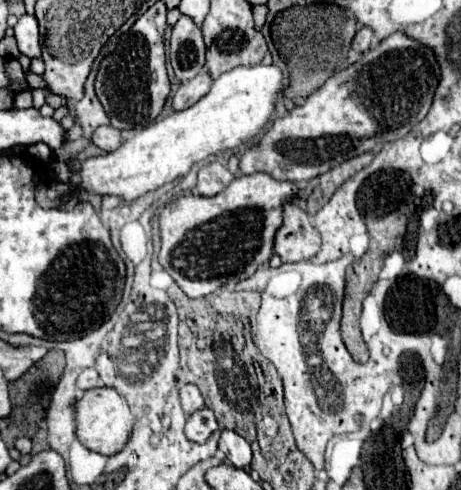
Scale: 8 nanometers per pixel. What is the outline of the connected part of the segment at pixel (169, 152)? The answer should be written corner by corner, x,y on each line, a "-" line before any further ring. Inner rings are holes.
276,65
236,67
220,75
212,89
192,107
176,111
166,119
136,131
116,151
102,157
92,157
82,163
82,169
72,175
72,189
84,187
96,195
118,195
126,201
162,187
190,171
190,167
208,155
224,149
234,149
262,131
274,111
276,95
282,91
282,71

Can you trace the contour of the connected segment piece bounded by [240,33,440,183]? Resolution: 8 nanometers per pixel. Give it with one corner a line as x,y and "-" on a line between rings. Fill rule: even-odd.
394,33
382,39
378,47
366,51
356,63
334,73
302,105
276,119
256,145
244,149
240,171
244,175
260,171
276,181
306,183
346,159
372,151
384,141
402,139
426,117
438,79
440,69
432,51
404,33

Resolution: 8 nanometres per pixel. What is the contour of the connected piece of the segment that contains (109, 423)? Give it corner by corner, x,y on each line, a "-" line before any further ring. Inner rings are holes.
96,387
96,389
88,389
84,391
82,399
78,399
74,403
74,413
76,413
76,437
80,439
80,443
96,453
102,455
116,455
118,451
124,449
130,433
132,433
132,425
134,425
134,417
126,405
126,399
120,397
114,389
110,387

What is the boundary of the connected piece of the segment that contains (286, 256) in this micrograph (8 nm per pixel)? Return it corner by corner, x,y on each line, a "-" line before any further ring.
282,203
284,221
274,235
274,251
284,263
296,263
314,257
320,251
320,233
312,225
308,213
304,213
296,203

